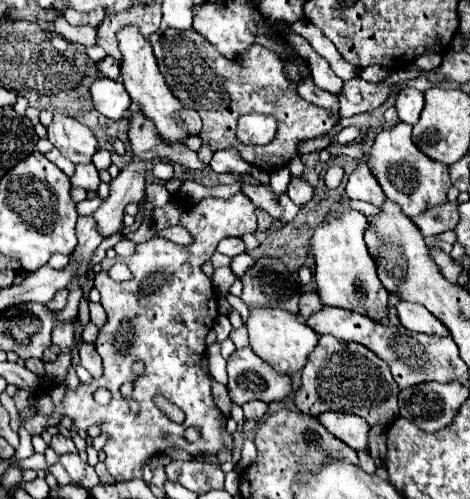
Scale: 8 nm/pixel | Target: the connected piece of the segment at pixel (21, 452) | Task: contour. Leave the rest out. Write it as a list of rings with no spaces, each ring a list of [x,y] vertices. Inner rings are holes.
[[[20,424],[20,446],[16,450],[16,460],[24,460],[24,458],[30,458],[34,454],[34,448],[32,448],[32,442],[30,442],[30,434],[26,432],[26,428]]]

